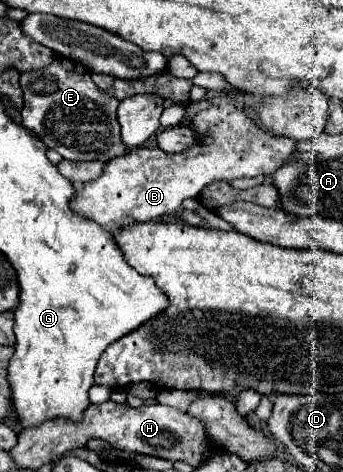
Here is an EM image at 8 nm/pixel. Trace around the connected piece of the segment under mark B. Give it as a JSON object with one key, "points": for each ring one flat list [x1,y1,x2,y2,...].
{"points":[[214,105,206,111,200,111,192,119,192,129,202,137,202,143,194,145,194,149,188,149,184,153,164,153,158,147,136,147,128,151,124,157,116,157,106,163,102,177,96,181,90,181,84,185,82,191,78,191,76,199,72,201,72,207,76,213,80,213,86,219,92,219,104,227,110,223,126,225,126,219,134,221,152,221,158,217,166,217,168,213,176,211,180,203,186,197,198,197,198,193,214,179,232,181,240,177,258,177,258,175,272,175,276,173,284,163,288,163,296,153,296,141,288,137,276,137,272,133,264,133,260,127,252,123,252,119,244,113,240,105]]}

